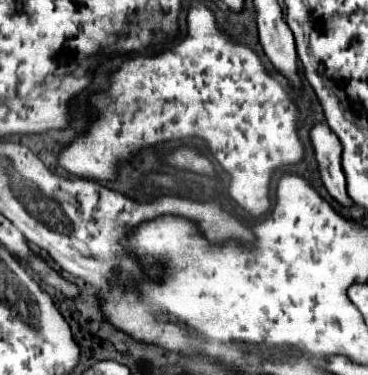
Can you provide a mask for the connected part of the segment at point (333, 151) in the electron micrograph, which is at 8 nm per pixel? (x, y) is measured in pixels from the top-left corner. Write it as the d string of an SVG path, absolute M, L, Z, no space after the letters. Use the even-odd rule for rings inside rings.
M317 123L311 127L309 137L315 149L317 169L329 195L337 199L341 205L351 205L351 199L345 191L345 173L341 167L341 143L337 135L329 129L327 123Z

